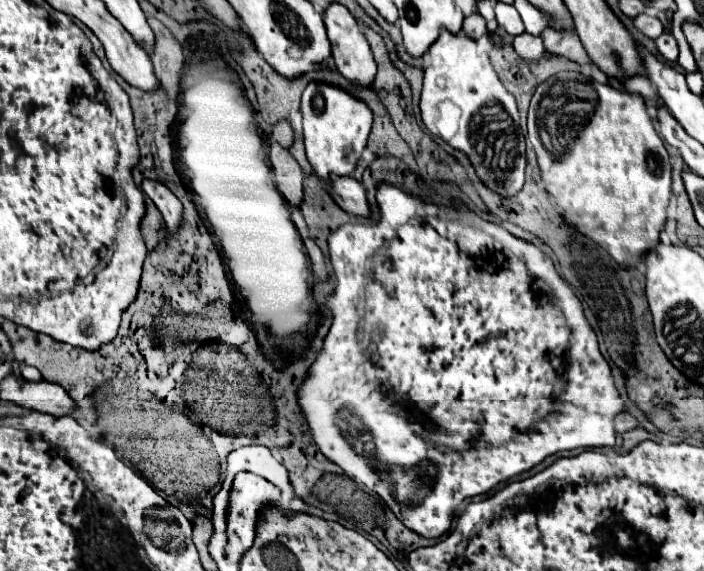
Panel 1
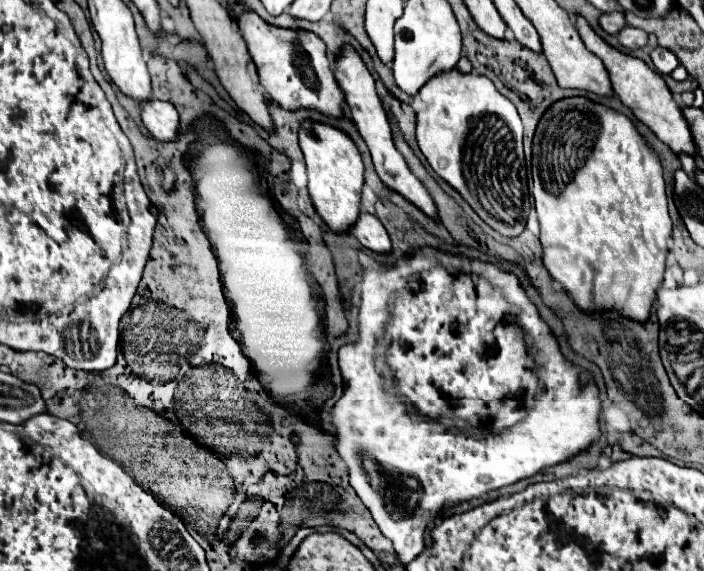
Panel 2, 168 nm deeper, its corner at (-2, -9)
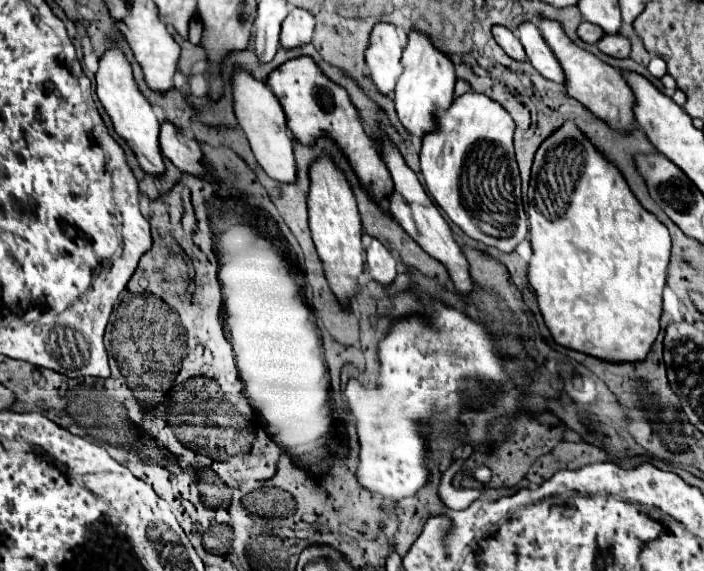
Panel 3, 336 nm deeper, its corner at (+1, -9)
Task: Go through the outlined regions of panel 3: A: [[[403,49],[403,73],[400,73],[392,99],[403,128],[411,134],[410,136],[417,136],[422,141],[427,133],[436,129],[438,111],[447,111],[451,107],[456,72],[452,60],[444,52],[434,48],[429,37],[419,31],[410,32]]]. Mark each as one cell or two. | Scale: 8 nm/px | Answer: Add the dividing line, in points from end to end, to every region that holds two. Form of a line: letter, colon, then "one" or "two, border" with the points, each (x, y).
A: one

